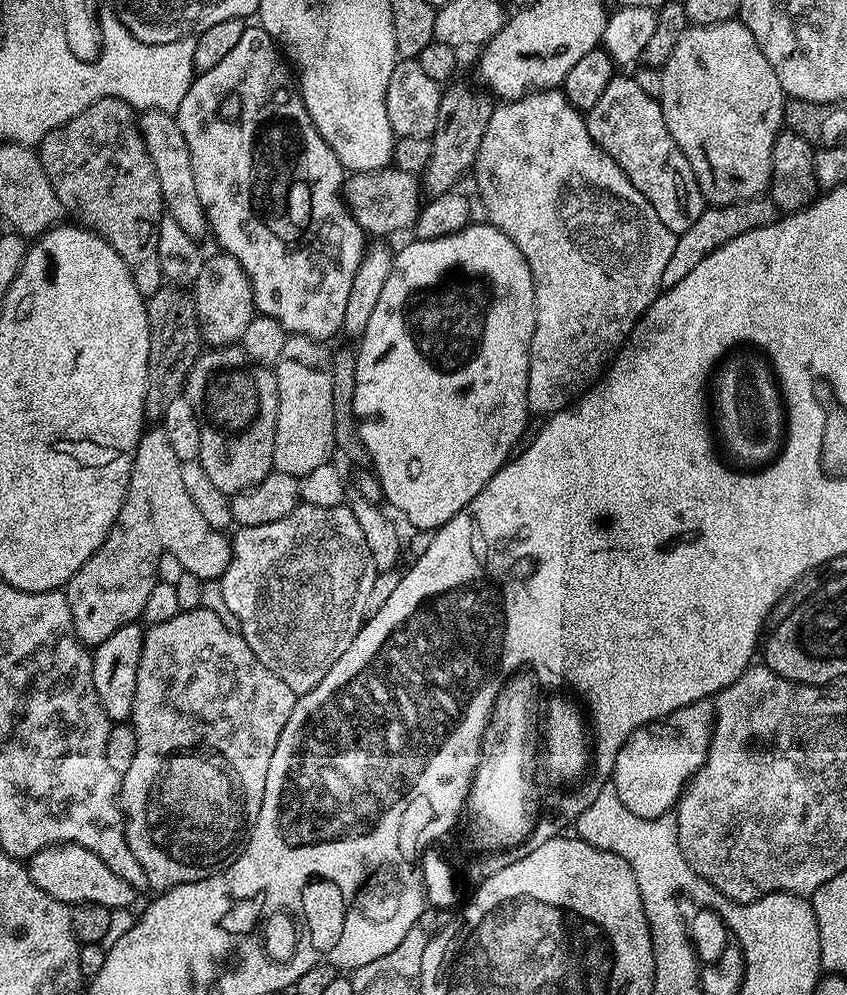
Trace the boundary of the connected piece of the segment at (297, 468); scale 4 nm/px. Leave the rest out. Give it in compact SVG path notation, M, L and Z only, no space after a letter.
M289 335L286 346L282 346L280 360L274 366L278 382L278 422L274 430L273 469L297 478L310 470L329 463L336 452L334 442L334 382L332 381L332 352L321 341L308 336Z

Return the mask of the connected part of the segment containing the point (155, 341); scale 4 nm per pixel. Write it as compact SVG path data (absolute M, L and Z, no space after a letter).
M161 286L153 296L147 297L148 325L150 326L150 358L148 359L148 385L144 395L144 415L149 421L163 421L166 406L178 398L188 381L188 371L202 351L200 327L196 305L183 287Z

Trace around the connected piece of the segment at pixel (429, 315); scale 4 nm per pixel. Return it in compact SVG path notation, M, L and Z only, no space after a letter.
M487 222L469 223L461 232L450 234L446 238L433 240L413 239L412 244L405 246L401 252L395 253L390 270L390 278L386 278L386 286L382 286L382 295L378 298L378 306L374 306L374 314L370 314L370 322L366 322L366 330L359 337L360 348L356 353L356 381L354 382L354 414L360 426L360 437L372 459L372 468L380 480L384 491L384 500L392 503L416 530L435 530L441 528L458 510L462 510L498 474L503 464L517 451L520 439L523 441L524 427L528 424L528 355L530 342L534 334L534 282L530 274L530 266L526 266L526 258L522 258L522 250Z

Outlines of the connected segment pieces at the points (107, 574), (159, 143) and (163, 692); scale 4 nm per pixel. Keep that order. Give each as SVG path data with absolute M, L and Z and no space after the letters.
M152 426L140 434L128 489L114 526L99 550L66 585L74 630L81 644L95 646L106 642L114 630L122 630L122 626L137 623L143 617L146 598L158 583L156 567L164 551L174 554L185 572L207 582L219 580L226 566L230 566L232 541L202 518L198 506L186 494L182 461L170 447L166 430Z
M145 111L139 117L138 123L140 125L140 132L144 136L146 150L156 167L158 186L162 190L162 198L164 199L167 215L172 216L174 222L178 222L178 226L182 226L182 230L186 230L186 234L190 234L195 238L202 237L203 232L206 232L208 228L208 218L204 214L204 207L200 205L200 195L198 194L198 186L194 178L194 166L190 158L190 146L186 146L186 138L178 126L175 115L171 112Z
M195 608L179 612L170 622L158 622L151 625L144 633L142 658L138 662L138 682L134 686L134 706L130 723L138 738L138 754L134 754L134 762L130 770L122 773L120 782L120 807L124 810L124 833L134 858L146 870L148 888L156 894L169 892L174 886L182 886L190 882L198 882L207 876L213 876L221 868L232 863L243 848L252 828L256 824L258 814L262 810L262 798L266 794L266 773L270 770L270 758L274 758L274 746L278 746L278 738L282 738L282 730L286 730L286 722L290 722L290 714L294 710L298 694L274 674L250 650L250 646L239 632L225 626L222 618L205 608Z

